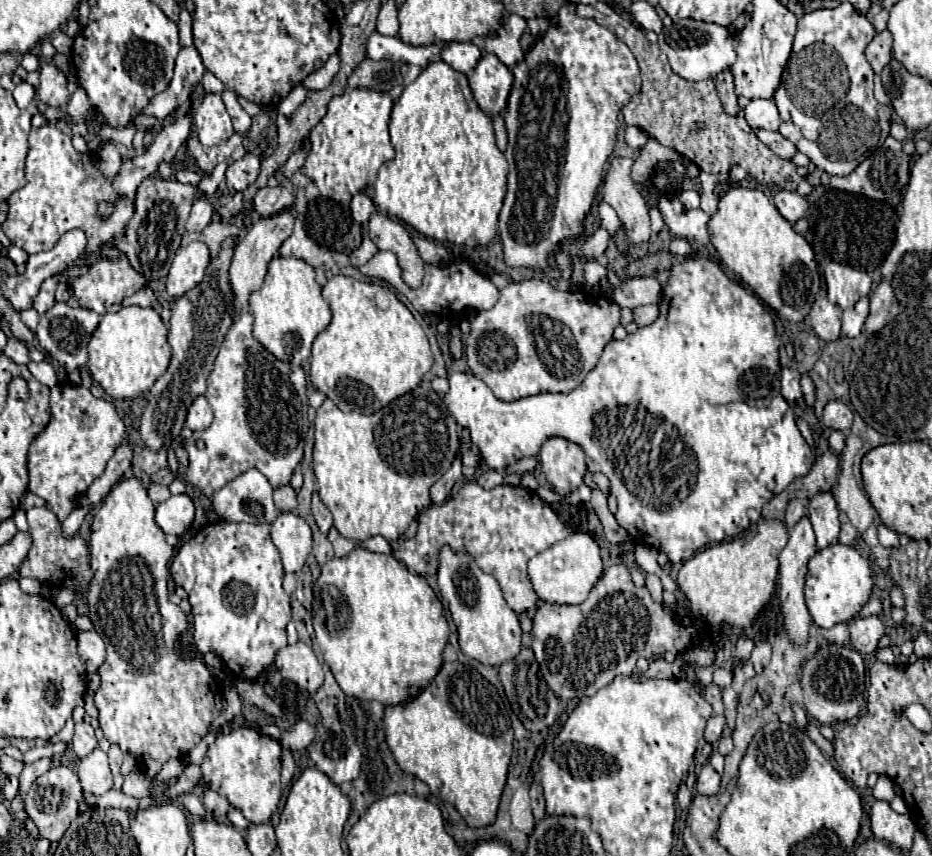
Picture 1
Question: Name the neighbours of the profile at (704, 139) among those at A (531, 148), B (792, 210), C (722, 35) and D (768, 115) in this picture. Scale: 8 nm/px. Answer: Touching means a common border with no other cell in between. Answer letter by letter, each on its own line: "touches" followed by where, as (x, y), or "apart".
A: touches (623, 42)
B: touches (787, 189)
C: touches (676, 72)
D: touches (750, 126)

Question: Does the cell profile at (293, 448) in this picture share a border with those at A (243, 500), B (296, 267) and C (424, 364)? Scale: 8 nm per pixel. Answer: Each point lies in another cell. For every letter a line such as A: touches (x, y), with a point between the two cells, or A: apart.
A: touches (242, 473)
B: touches (264, 346)
C: touches (307, 378)

